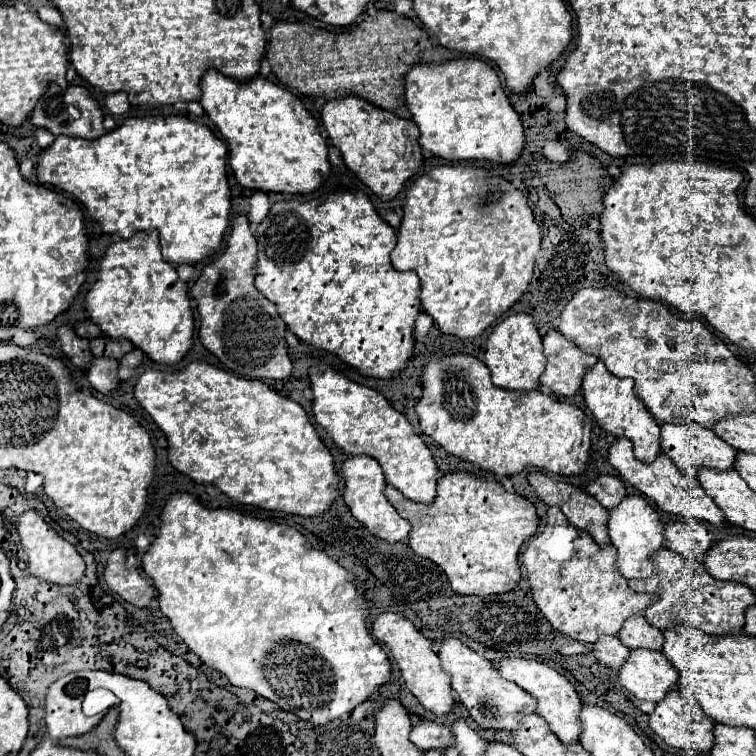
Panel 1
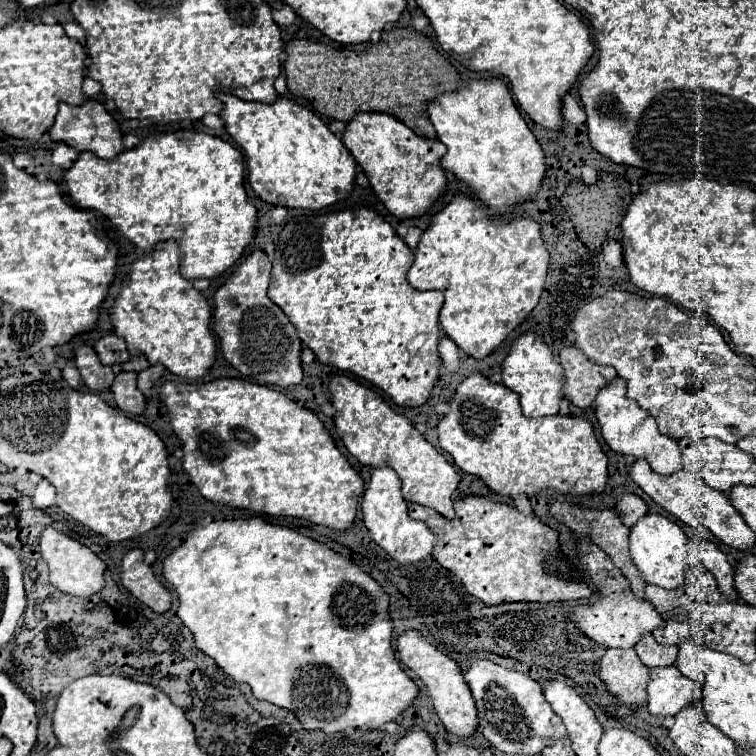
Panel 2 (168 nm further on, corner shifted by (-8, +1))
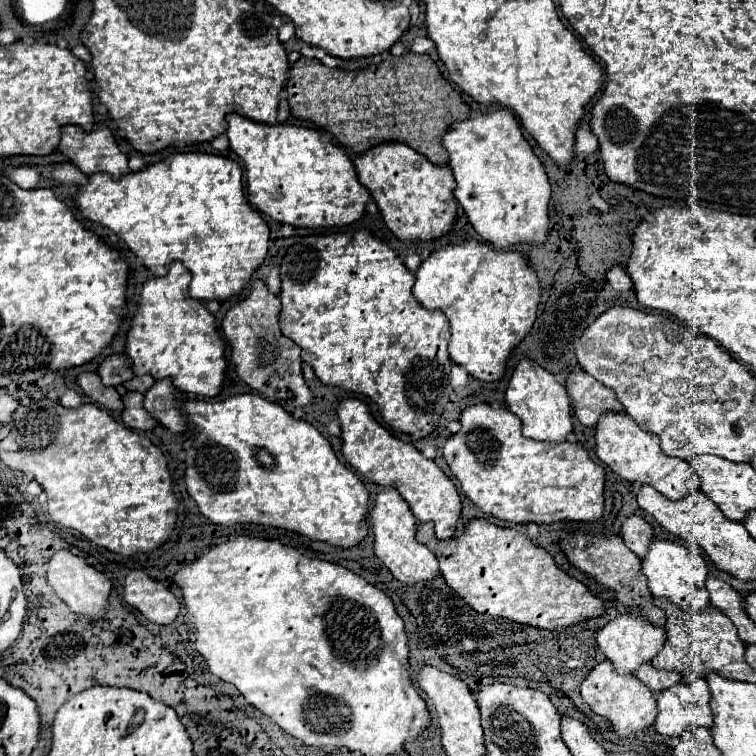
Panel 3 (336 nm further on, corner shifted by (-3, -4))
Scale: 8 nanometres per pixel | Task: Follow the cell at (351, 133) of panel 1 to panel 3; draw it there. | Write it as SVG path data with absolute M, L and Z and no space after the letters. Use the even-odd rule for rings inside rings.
M384 143L382 147L372 147L366 155L360 155L354 159L356 171L358 171L358 181L372 191L372 197L382 213L382 219L386 227L400 239L400 241L428 241L428 239L438 239L454 229L456 223L456 199L454 199L454 189L456 181L452 177L452 171L448 167L438 167L432 165L426 157L420 153L414 153L408 145L404 143Z

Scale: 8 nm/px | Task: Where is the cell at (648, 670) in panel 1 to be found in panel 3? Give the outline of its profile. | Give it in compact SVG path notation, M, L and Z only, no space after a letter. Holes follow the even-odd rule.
M678 683L656 695L658 715L656 731L664 737L680 737L688 725L700 725L710 729L714 725L710 711L710 689L704 683L700 689L700 699L690 685Z

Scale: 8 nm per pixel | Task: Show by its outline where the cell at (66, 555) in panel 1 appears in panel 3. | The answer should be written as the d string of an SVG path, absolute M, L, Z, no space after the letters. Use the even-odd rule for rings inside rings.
M68 549L58 551L48 563L48 583L54 587L56 595L78 615L86 619L100 619L108 611L108 597L112 583L100 571L90 567L82 557L72 555Z

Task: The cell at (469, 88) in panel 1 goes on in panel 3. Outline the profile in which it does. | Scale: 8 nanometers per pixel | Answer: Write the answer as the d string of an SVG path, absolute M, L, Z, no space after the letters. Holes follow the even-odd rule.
M496 109L456 123L442 143L450 153L450 169L458 185L454 195L484 241L496 249L546 241L550 233L548 203L552 187L540 159L522 137L520 125L508 109Z

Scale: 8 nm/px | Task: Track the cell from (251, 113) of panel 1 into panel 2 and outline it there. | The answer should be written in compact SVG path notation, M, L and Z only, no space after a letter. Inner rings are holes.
M217 92L217 98L223 102L219 116L243 152L249 184L261 200L275 206L321 210L351 192L355 158L307 106L285 96L277 96L273 104L247 102L223 92Z

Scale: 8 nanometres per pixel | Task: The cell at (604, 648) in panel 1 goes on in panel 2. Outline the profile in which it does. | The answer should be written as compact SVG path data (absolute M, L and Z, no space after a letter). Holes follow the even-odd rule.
M607 648L605 656L601 658L599 676L607 684L607 690L621 702L629 706L643 704L649 674L647 666L639 662L635 648Z

